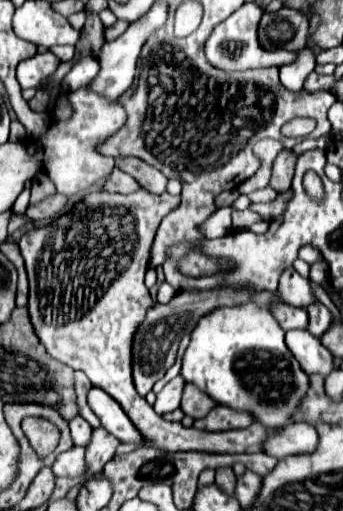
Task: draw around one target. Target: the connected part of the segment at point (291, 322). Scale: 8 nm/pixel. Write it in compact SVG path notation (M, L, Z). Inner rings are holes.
M274 303L270 307L274 319L280 323L280 327L286 329L306 329L308 327L308 315L306 309L292 309L286 303Z

